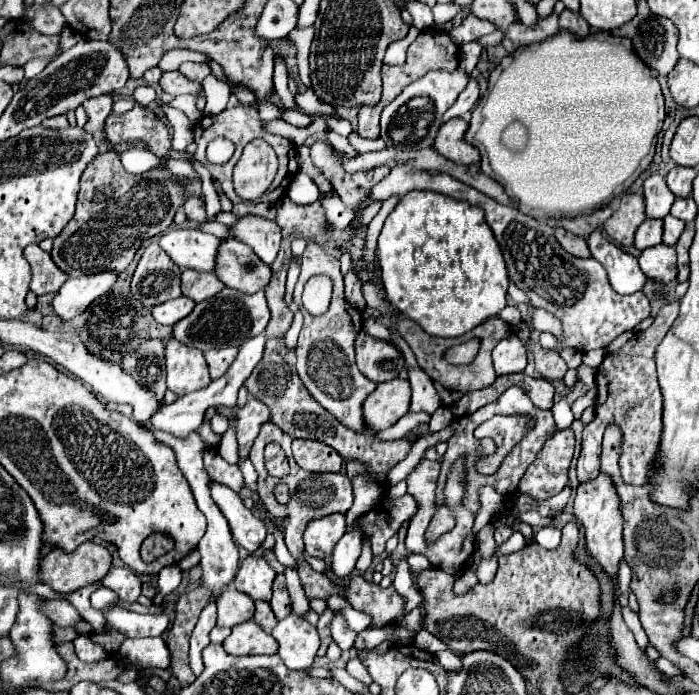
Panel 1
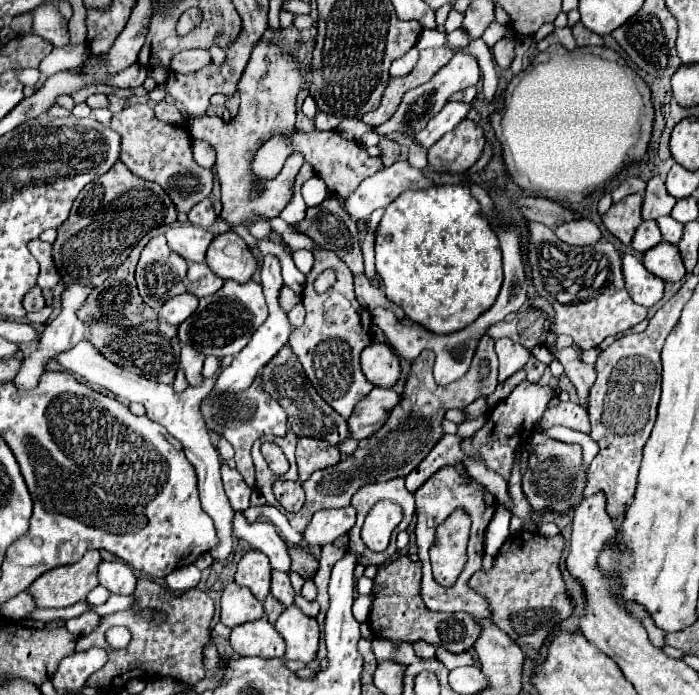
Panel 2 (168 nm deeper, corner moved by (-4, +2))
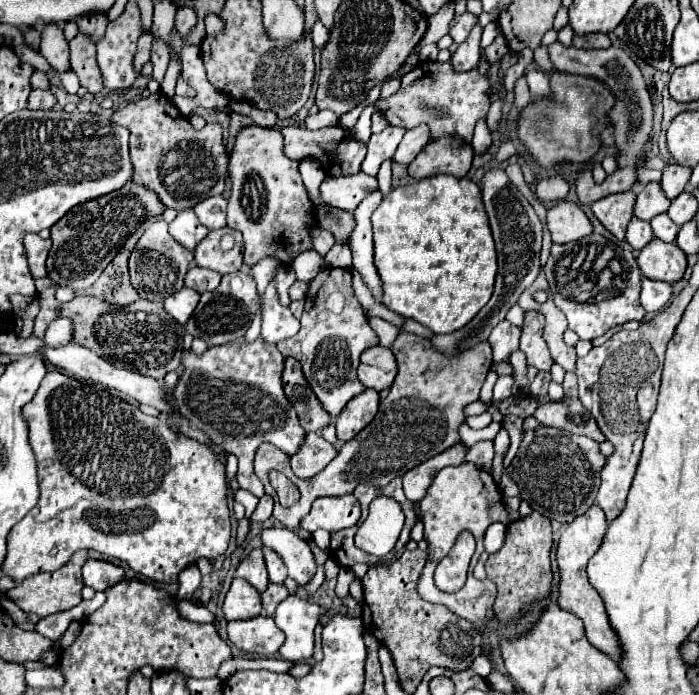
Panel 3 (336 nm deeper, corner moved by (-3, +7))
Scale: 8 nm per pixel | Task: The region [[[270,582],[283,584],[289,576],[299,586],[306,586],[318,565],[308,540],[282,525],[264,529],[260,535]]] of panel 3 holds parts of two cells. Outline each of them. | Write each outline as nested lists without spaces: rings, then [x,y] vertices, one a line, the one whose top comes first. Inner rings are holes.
[[[279,524],[264,529],[260,537],[263,545],[278,553],[287,566],[288,576],[299,586],[306,586],[313,579],[318,565],[308,540],[301,539],[294,531]]]
[[[263,545],[262,550],[270,582],[283,584],[288,577],[287,566],[274,549]]]

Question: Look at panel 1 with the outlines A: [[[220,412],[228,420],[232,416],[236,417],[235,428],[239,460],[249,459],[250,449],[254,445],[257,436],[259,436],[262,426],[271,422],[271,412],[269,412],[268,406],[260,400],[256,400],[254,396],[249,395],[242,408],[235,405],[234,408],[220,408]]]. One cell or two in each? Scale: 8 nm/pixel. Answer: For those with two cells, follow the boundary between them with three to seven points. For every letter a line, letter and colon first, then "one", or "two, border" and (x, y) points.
A: one

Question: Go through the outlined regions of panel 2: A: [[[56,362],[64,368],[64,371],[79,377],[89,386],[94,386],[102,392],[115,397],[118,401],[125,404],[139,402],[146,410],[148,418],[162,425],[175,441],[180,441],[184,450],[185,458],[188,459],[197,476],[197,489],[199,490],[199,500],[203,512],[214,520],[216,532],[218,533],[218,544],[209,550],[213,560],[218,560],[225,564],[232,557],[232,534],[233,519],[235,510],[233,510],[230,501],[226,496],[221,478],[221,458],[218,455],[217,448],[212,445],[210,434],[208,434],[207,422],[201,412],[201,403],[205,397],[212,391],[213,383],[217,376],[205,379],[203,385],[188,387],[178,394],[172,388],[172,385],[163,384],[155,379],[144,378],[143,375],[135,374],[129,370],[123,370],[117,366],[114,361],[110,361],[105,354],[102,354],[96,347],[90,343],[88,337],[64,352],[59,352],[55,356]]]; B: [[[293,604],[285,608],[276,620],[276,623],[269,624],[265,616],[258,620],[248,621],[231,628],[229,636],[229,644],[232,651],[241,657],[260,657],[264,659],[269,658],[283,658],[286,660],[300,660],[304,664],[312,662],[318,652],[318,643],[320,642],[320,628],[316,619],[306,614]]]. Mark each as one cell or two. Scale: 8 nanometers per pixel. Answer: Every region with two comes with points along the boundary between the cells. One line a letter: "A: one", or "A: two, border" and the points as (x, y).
A: one
B: two, border (273, 625), (284, 640), (285, 656)

